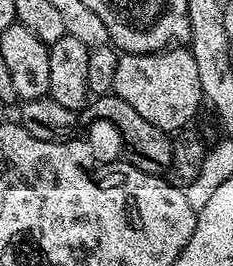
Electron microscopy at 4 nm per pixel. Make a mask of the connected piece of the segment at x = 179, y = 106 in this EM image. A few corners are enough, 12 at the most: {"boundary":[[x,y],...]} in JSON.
{"boundary":[[186,45],[119,54],[113,94],[167,133],[204,103]]}

